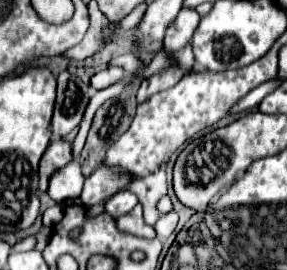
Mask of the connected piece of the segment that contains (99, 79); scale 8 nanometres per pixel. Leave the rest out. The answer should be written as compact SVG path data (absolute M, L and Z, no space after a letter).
M106 67L90 77L90 85L100 91L100 89L106 89L106 87L118 83L122 77L124 77L124 71L120 67Z

